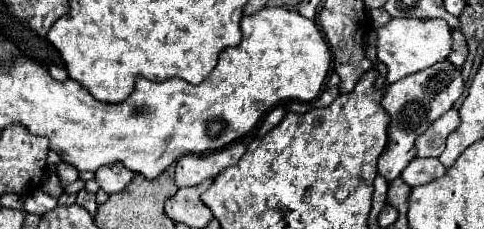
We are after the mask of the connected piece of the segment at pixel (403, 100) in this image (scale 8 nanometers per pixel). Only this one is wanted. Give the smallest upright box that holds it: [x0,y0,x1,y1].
[378,61,464,183]

